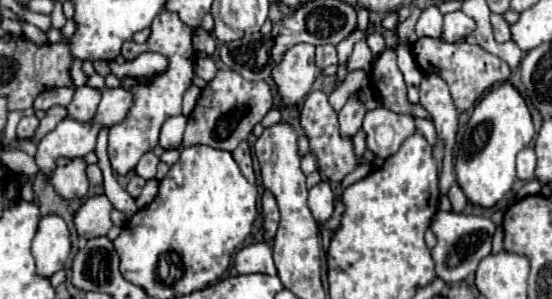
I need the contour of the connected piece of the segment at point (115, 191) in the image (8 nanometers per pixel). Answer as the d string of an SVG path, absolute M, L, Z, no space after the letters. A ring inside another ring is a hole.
M102 130L102 134L98 134L98 144L96 144L96 156L98 156L98 166L102 168L102 174L104 174L104 190L106 190L106 196L110 198L112 206L116 210L120 210L122 214L126 214L126 218L132 218L138 208L136 208L136 202L134 198L116 182L114 174L112 174L112 168L110 168L110 160L108 160L108 154L106 154L106 144L108 144L108 132Z

